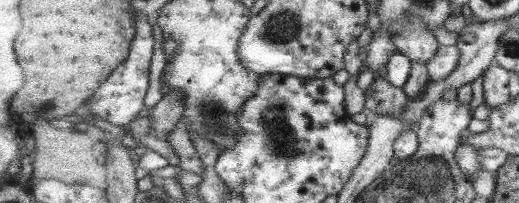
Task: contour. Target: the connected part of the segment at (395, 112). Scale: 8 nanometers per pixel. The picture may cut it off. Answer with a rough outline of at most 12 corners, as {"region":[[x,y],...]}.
{"region":[[386,76],[365,90],[367,111],[401,117],[411,102]]}

